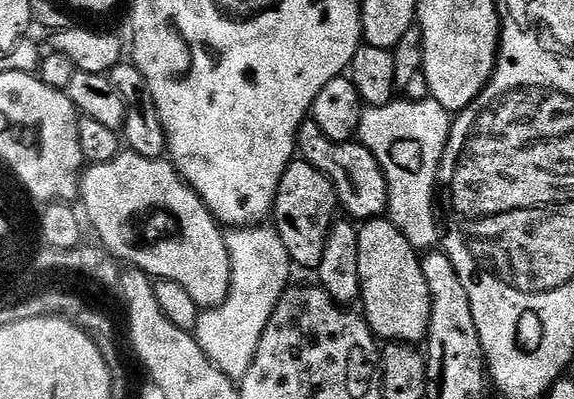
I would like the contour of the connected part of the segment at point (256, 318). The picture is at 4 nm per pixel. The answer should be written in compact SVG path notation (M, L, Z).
M271 226L237 228L226 233L231 285L223 304L200 311L193 335L209 362L234 382L241 382L253 366L257 346L277 302L292 283L293 265L281 238Z

